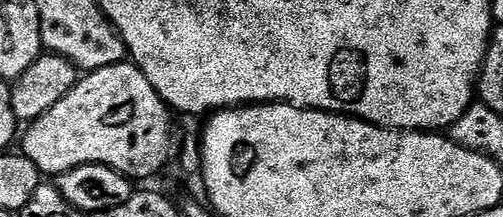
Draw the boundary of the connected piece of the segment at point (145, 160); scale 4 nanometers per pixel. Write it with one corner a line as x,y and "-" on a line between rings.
126,60
114,66
88,71
71,88
71,92
67,92
67,96
55,104
55,108
43,112
43,116
24,127
19,150
45,176
71,172
80,166
109,166
126,174
130,180
153,178
169,162
169,145
173,142
173,126
169,123
169,114
170,107
157,95
155,88
151,88
147,76
143,76
143,72
132,61

